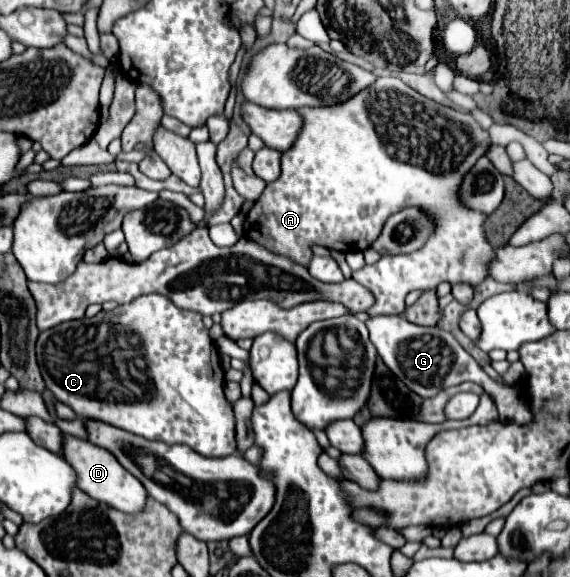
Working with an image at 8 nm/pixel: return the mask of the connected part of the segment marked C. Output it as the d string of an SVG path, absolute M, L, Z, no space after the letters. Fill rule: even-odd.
M150 293L128 305L120 305L110 313L100 311L92 319L84 317L42 331L36 343L36 353L46 387L82 419L100 419L144 439L158 439L170 445L184 443L204 457L236 453L234 415L224 397L224 369L200 313L180 309L172 305L168 297ZM132 361L144 361L144 373L132 373L132 369L136 369L132 367Z

